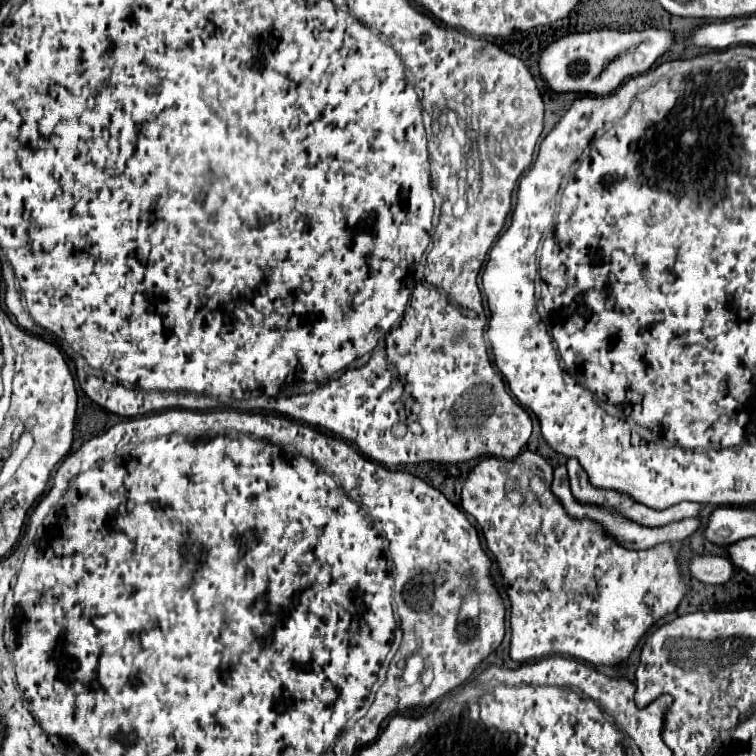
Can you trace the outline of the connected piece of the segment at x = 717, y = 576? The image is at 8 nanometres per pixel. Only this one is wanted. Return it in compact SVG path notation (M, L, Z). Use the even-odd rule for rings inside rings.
M702 555L702 557L694 557L694 561L690 563L690 573L702 583L724 585L732 579L734 565L726 557Z

